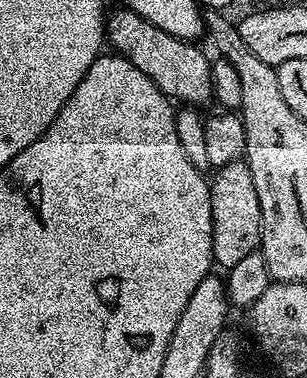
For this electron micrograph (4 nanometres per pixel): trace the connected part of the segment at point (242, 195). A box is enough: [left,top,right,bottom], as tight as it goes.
[210,162,262,270]

